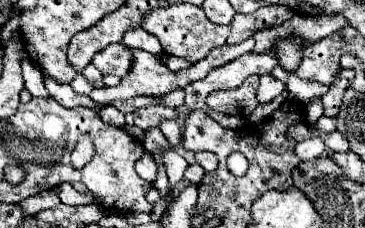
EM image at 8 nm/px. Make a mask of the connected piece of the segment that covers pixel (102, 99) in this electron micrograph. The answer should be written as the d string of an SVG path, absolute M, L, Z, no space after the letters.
M247 38L247 40L243 40L241 44L235 44L233 48L215 48L213 52L209 52L209 56L205 56L205 60L201 60L201 64L191 64L189 68L185 68L185 70L181 70L181 72L171 72L161 60L157 60L157 56L153 56L153 54L145 52L145 50L129 48L129 52L131 52L131 56L133 56L133 64L131 64L127 76L121 80L121 84L115 86L115 88L93 90L93 92L89 94L89 98L91 98L99 108L103 108L103 106L109 106L109 104L115 102L115 100L129 100L129 98L137 98L137 96L161 96L161 94L169 94L169 92L173 92L175 88L185 88L187 84L205 78L207 72L211 72L213 68L219 68L219 66L223 66L223 64L227 64L227 62L231 62L231 60L235 60L235 58L247 54L247 52L251 52L253 46L255 46L255 40L253 40L253 38Z

